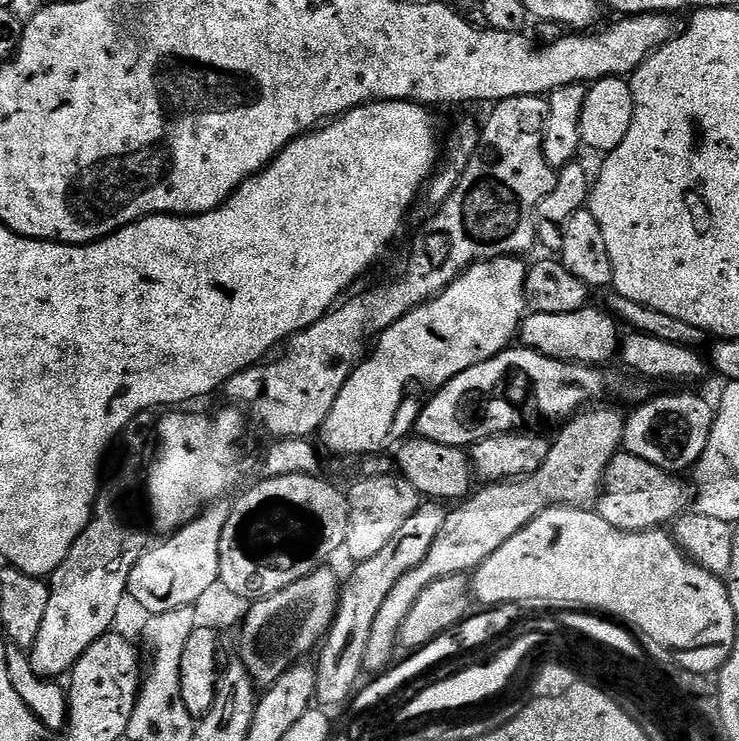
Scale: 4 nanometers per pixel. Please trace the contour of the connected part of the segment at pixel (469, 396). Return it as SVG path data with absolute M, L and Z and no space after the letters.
M509 346L494 358L478 366L470 366L470 370L462 370L462 374L435 389L428 405L425 408L423 405L415 417L415 435L442 446L467 449L480 440L511 433L515 429L512 427L516 424L516 408L500 393L500 383L504 380L504 372L508 371L520 371L522 375L528 376L536 391L537 406L548 416L571 418L585 406L599 401L596 399L608 388L608 380L600 373L603 371L599 367L551 360L533 348Z

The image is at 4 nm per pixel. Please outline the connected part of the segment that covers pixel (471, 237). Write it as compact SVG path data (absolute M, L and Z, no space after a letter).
M519 96L499 101L493 108L496 109L489 114L488 121L480 128L480 145L467 157L455 190L450 194L450 198L446 198L444 204L433 211L436 213L421 226L420 233L413 238L404 276L374 289L373 292L364 292L353 300L345 299L335 310L314 322L314 326L294 333L283 345L284 357L281 360L269 359L228 379L228 383L222 389L223 395L228 395L233 405L247 409L250 416L252 411L253 418L264 423L265 430L272 438L315 437L315 432L317 435L323 429L342 386L346 386L350 374L361 360L365 359L364 343L394 326L394 322L398 322L419 304L440 295L446 290L446 286L454 283L470 265L499 256L520 258L525 255L523 252L537 247L536 208L556 185L556 172L542 154L548 101L543 96Z

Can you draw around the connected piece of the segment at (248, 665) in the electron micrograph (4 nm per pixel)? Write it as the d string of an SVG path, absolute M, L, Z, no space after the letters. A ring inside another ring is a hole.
M331 567L319 568L314 574L278 590L265 600L257 600L247 609L242 621L244 633L240 636L242 666L252 683L267 690L308 655L317 651L318 645L327 636L336 620L342 593L341 577L331 572Z

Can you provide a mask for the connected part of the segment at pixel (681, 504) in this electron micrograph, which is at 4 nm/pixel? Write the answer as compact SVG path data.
M627 450L621 451L610 462L608 475L603 481L602 495L598 500L600 517L620 532L663 529L689 507L690 492L689 489L688 492L684 489L680 480L683 479L679 475L662 470L637 456L631 456Z

